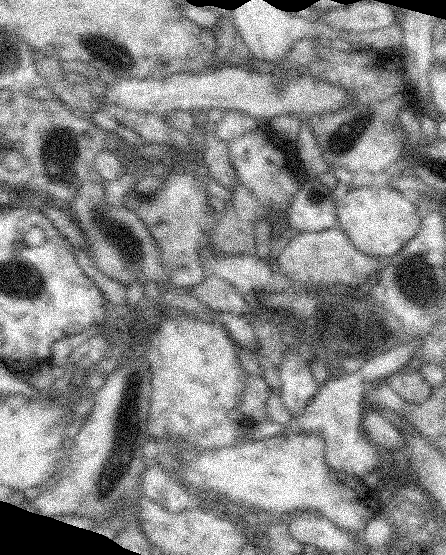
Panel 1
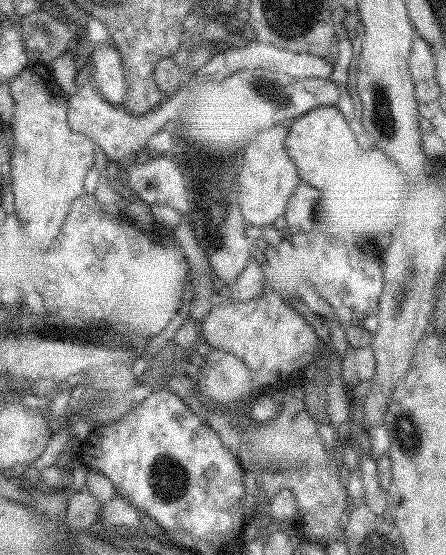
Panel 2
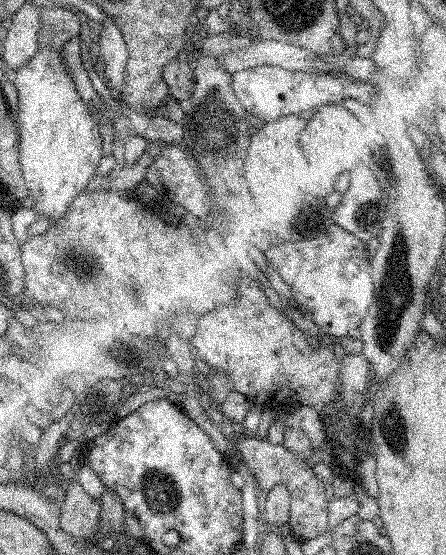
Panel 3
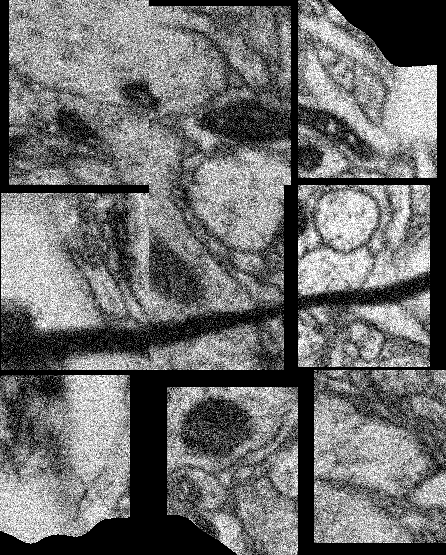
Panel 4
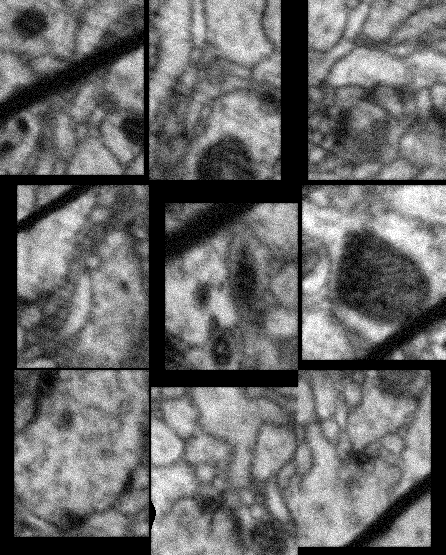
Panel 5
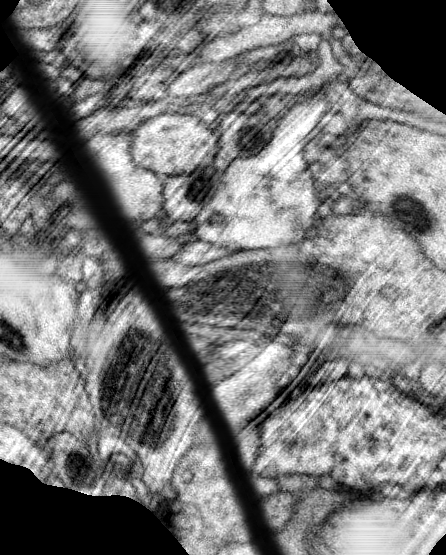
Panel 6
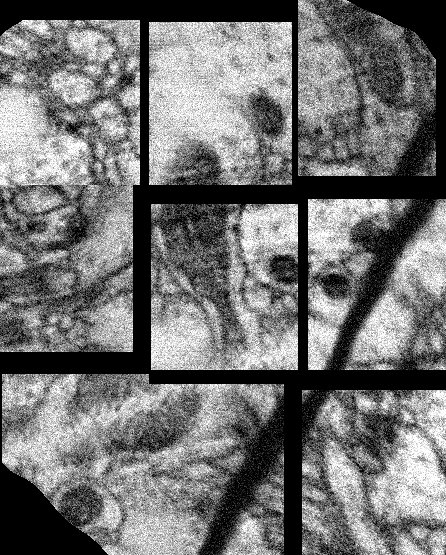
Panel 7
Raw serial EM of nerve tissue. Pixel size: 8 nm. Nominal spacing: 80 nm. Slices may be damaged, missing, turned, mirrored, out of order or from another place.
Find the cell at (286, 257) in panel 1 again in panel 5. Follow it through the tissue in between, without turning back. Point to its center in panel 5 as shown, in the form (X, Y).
(234, 5)

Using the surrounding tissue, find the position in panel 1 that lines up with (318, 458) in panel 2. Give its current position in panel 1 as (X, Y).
(74, 138)

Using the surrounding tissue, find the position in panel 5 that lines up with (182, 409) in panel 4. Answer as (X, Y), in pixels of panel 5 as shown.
(396, 243)

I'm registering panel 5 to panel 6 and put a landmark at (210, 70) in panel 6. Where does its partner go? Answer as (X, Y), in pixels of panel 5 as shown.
(389, 33)

